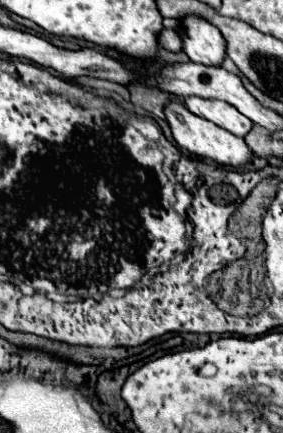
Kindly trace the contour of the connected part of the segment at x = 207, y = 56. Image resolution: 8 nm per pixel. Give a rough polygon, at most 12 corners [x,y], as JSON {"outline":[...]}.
{"outline":[[199,16],[181,20],[181,50],[191,62],[219,66],[221,32]]}

